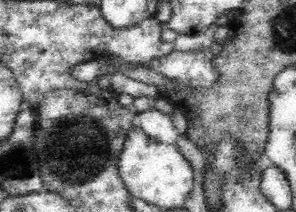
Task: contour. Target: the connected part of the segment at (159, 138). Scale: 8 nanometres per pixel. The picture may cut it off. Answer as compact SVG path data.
M157 109L140 113L137 125L147 135L151 136L157 143L175 144L179 133L173 125L169 113L161 113Z

